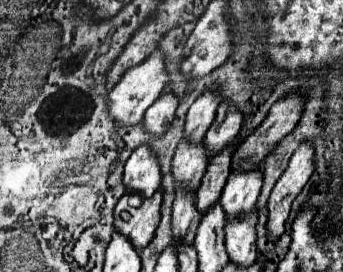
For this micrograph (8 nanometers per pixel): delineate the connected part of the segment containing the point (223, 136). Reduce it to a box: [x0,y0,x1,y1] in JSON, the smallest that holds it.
[205,100,243,156]

